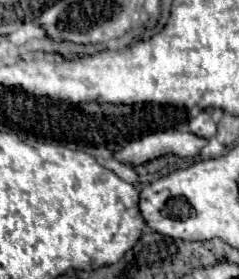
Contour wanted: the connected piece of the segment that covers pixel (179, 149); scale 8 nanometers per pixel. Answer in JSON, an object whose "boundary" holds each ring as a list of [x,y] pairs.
{"boundary":[[[159,131],[129,141],[123,149],[113,153],[113,159],[117,159],[123,165],[137,167],[163,155],[177,155],[183,159],[195,157],[205,145],[207,139],[197,137],[189,131]]]}

